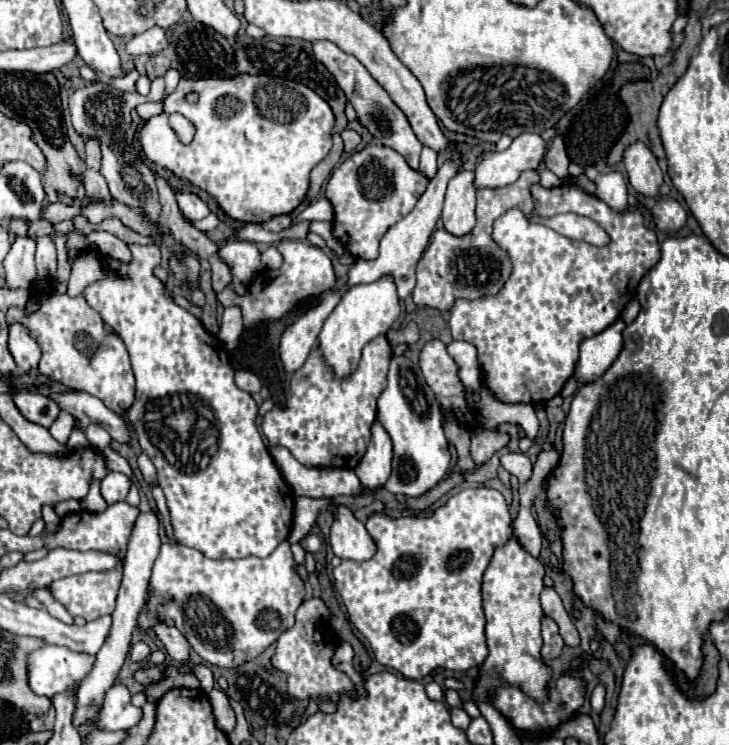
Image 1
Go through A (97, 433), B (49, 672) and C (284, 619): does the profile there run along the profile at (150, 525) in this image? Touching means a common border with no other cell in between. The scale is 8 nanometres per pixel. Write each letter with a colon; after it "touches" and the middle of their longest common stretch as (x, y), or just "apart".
A: apart
B: touches (88, 671)
C: touches (148, 586)

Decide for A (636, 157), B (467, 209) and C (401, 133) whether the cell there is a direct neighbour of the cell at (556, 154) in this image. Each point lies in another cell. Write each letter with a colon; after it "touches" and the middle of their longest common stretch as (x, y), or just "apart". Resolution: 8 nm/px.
A: apart
B: apart
C: apart

